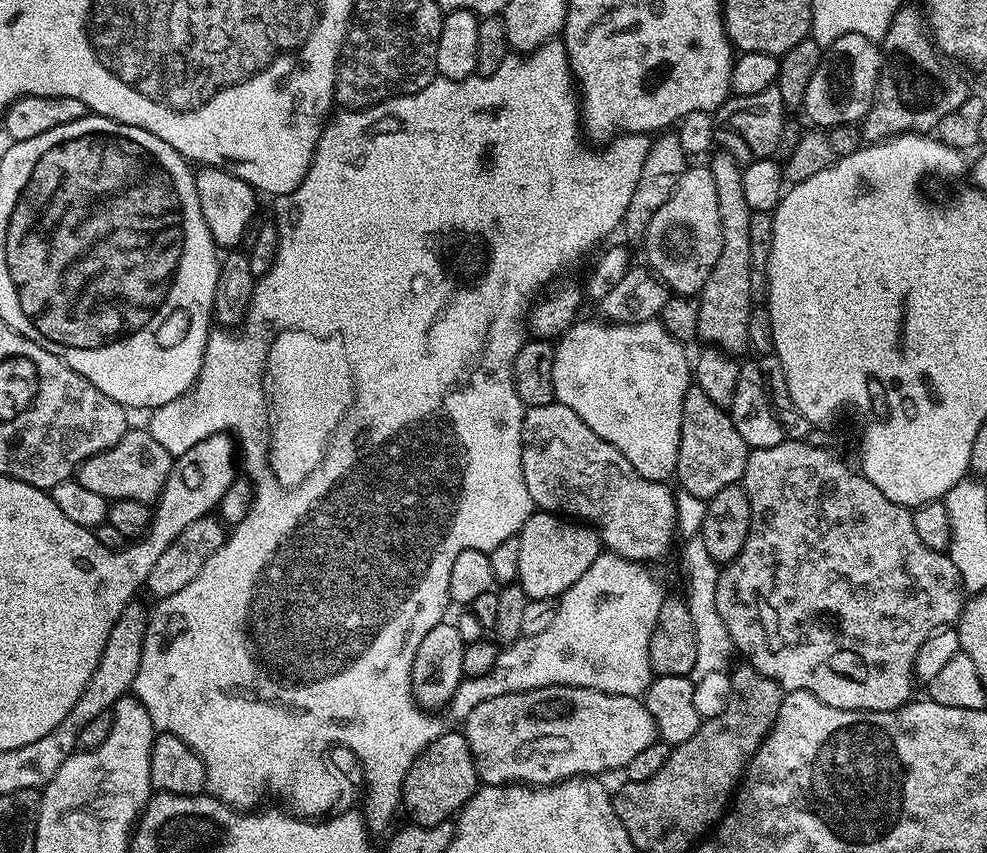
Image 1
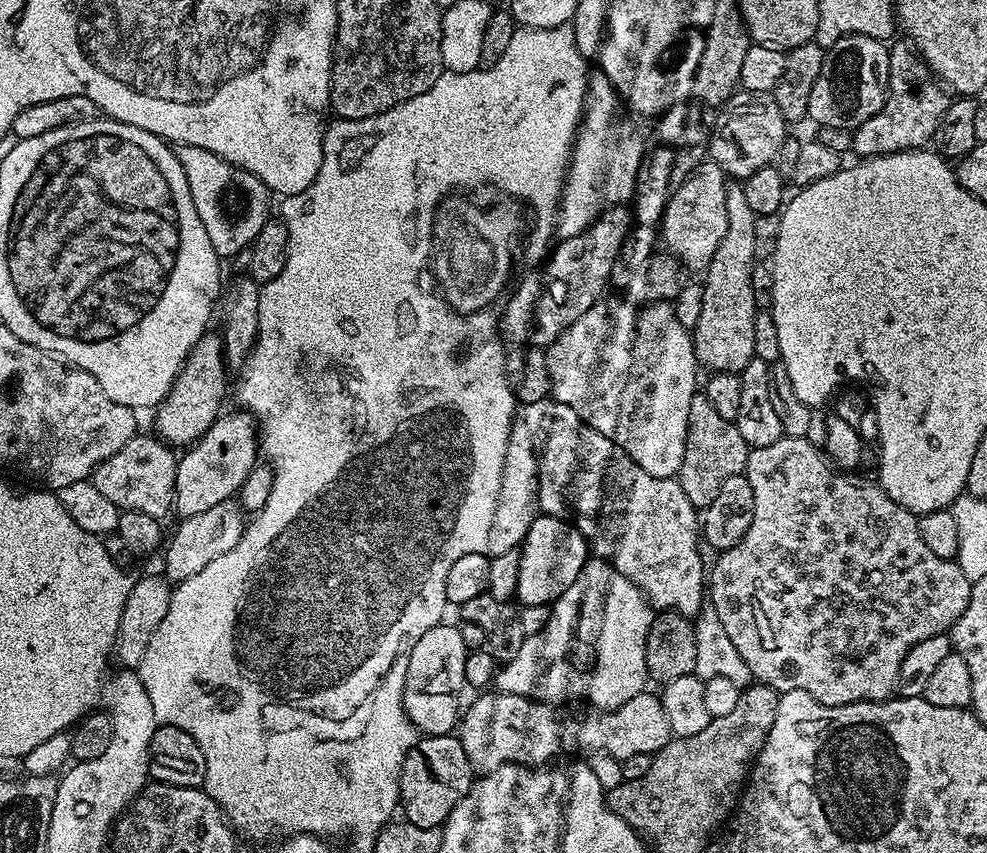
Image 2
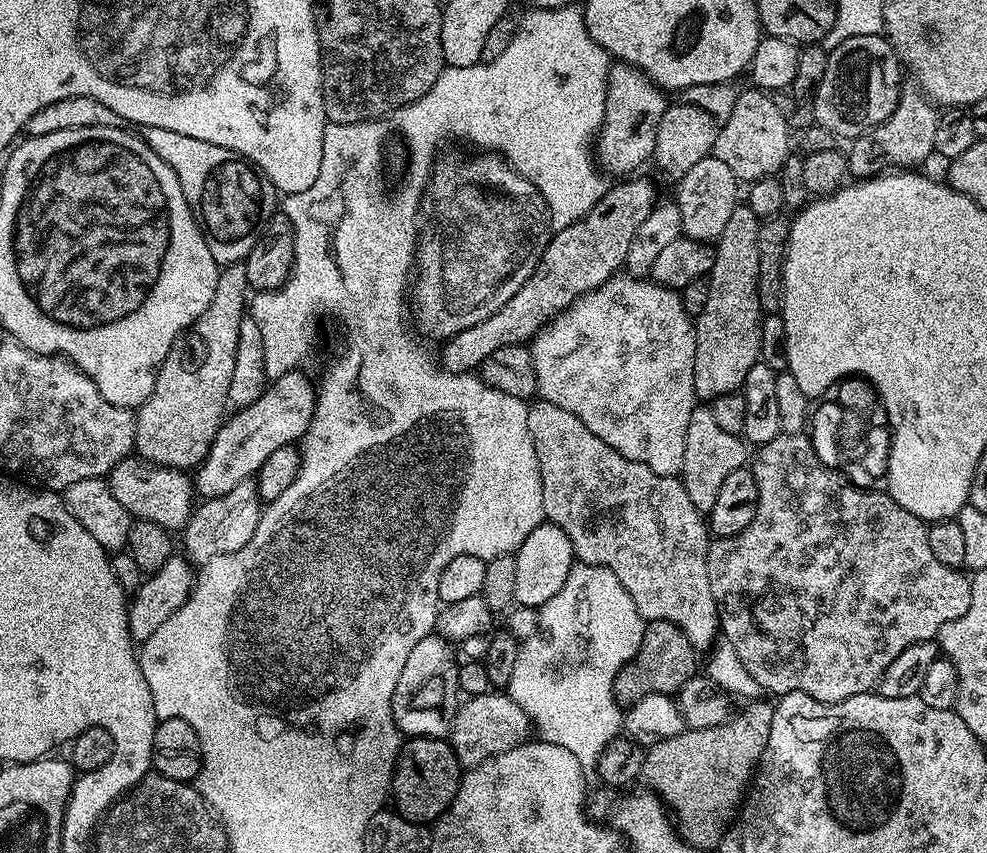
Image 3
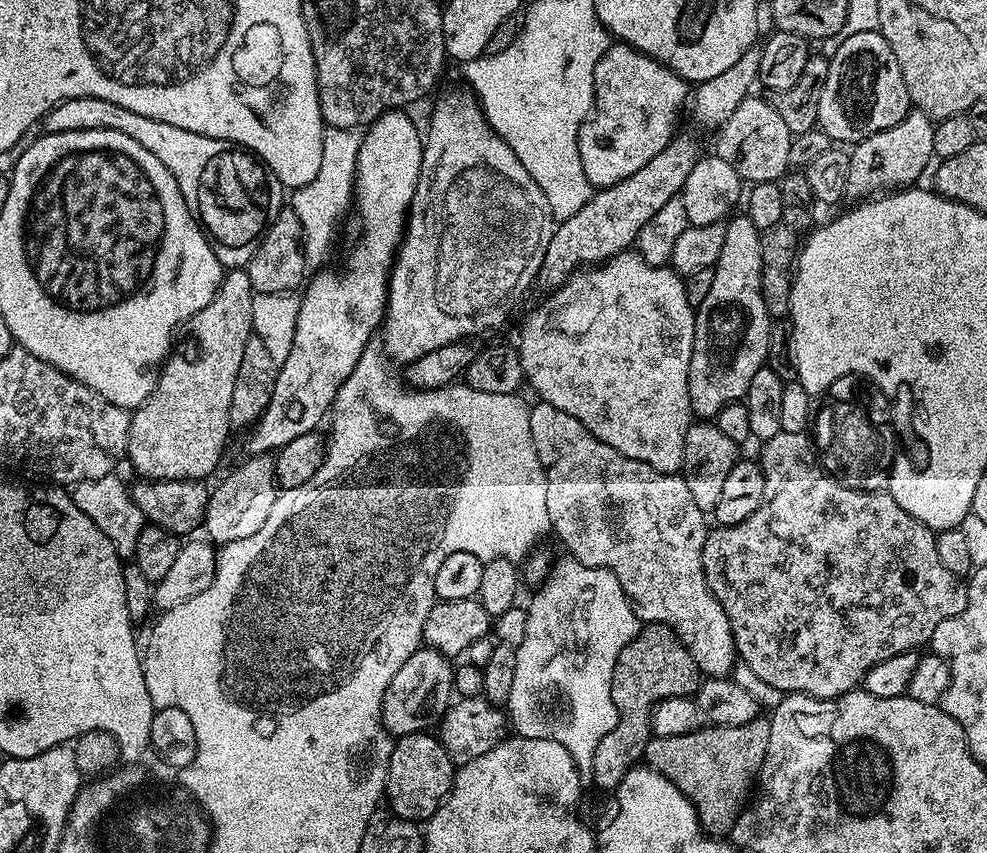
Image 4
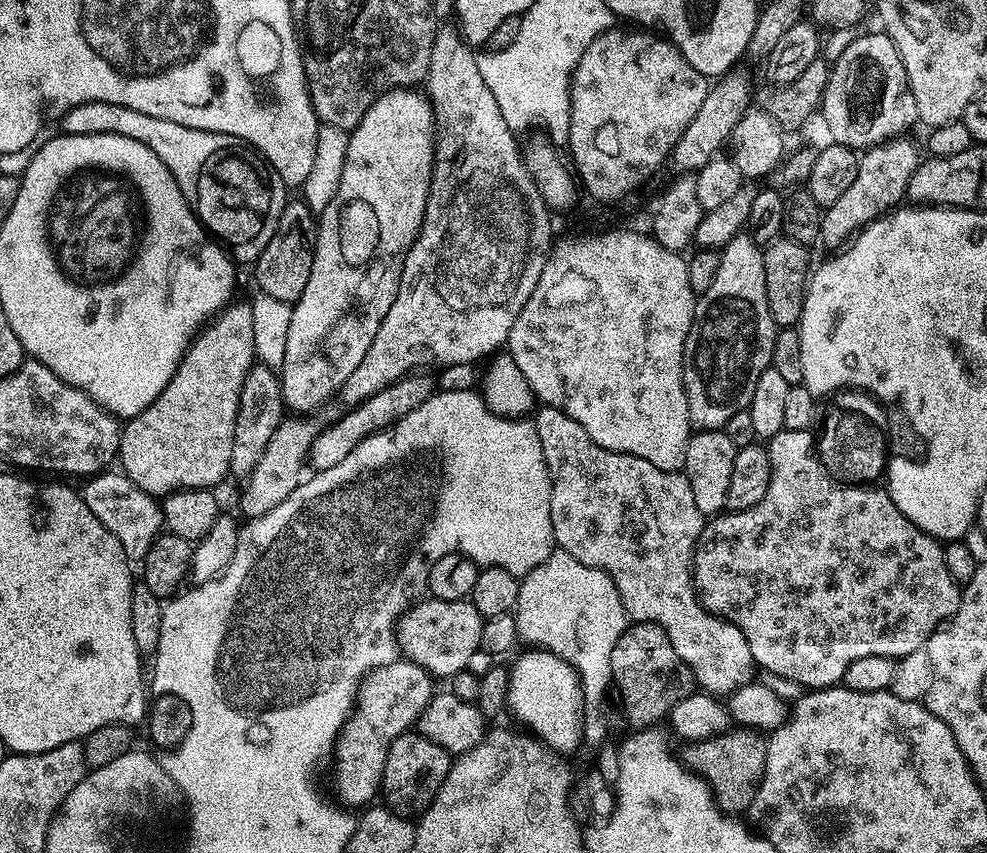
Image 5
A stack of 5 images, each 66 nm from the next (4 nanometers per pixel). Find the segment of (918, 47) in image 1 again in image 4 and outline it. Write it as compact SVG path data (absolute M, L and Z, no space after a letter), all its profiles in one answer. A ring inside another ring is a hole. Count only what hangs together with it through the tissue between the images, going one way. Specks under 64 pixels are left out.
M909 110L902 122L890 126L886 130L878 130L878 134L870 134L870 138L855 141L854 147L848 152L850 174L846 182L845 197L852 202L864 202L877 194L887 193L889 190L903 190L915 185L916 180L929 168L934 160L934 130L935 123L931 116L919 110Z

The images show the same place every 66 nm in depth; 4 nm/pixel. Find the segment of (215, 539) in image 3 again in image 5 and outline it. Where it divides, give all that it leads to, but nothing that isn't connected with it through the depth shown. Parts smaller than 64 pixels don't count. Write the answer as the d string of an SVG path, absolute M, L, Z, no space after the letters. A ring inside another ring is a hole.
M285 419L276 427L266 450L243 481L245 484L244 493L240 496L240 512L248 516L244 518L265 516L267 512L274 510L274 506L281 504L302 482L300 464L302 468L308 447L312 445L314 428L298 421L301 419L292 419L296 420Z

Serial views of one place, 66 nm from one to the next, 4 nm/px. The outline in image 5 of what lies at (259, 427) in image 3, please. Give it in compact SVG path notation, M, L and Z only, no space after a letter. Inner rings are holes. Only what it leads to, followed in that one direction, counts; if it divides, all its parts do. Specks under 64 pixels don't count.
M393 90L382 94L366 110L362 122L351 129L337 193L318 216L310 282L306 282L306 290L302 290L290 308L286 354L278 375L284 407L293 408L296 411L293 413L312 412L343 389L346 378L366 358L366 350L370 350L374 334L378 334L378 326L390 314L390 306L398 294L404 256L416 240L424 217L432 177L432 154L436 149L432 106L418 93Z

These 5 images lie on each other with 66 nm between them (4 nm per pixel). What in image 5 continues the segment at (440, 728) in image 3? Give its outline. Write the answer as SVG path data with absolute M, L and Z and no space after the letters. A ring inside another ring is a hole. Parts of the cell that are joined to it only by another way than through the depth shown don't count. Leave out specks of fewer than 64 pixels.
M398 658L394 663L378 668L363 681L358 693L358 707L353 711L343 731L336 738L336 788L345 805L368 806L377 799L386 770L388 747L402 733L419 721L434 695L434 677L413 660Z

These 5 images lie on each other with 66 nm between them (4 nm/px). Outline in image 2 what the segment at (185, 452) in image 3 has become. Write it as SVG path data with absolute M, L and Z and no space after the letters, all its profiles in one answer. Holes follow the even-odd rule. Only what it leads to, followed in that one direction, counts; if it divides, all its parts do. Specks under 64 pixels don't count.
M205 334L200 341L188 351L188 358L184 361L172 389L168 396L155 409L155 435L169 446L184 444L191 446L202 439L206 430L221 415L220 399L228 388L228 372L224 358L224 342L219 335Z

